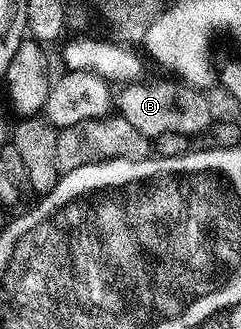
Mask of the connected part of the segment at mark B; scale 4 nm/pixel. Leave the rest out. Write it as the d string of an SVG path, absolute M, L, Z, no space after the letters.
M138 79L128 82L124 86L125 89L121 94L116 94L115 105L119 108L120 116L127 119L129 123L137 131L143 131L143 135L150 139L163 135L164 133L187 133L190 135L198 135L208 130L209 126L213 124L215 120L215 114L213 109L209 106L209 101L205 98L206 94L200 89L195 89L191 85L186 85L184 81L180 79L169 79L173 81L145 81L146 79Z

